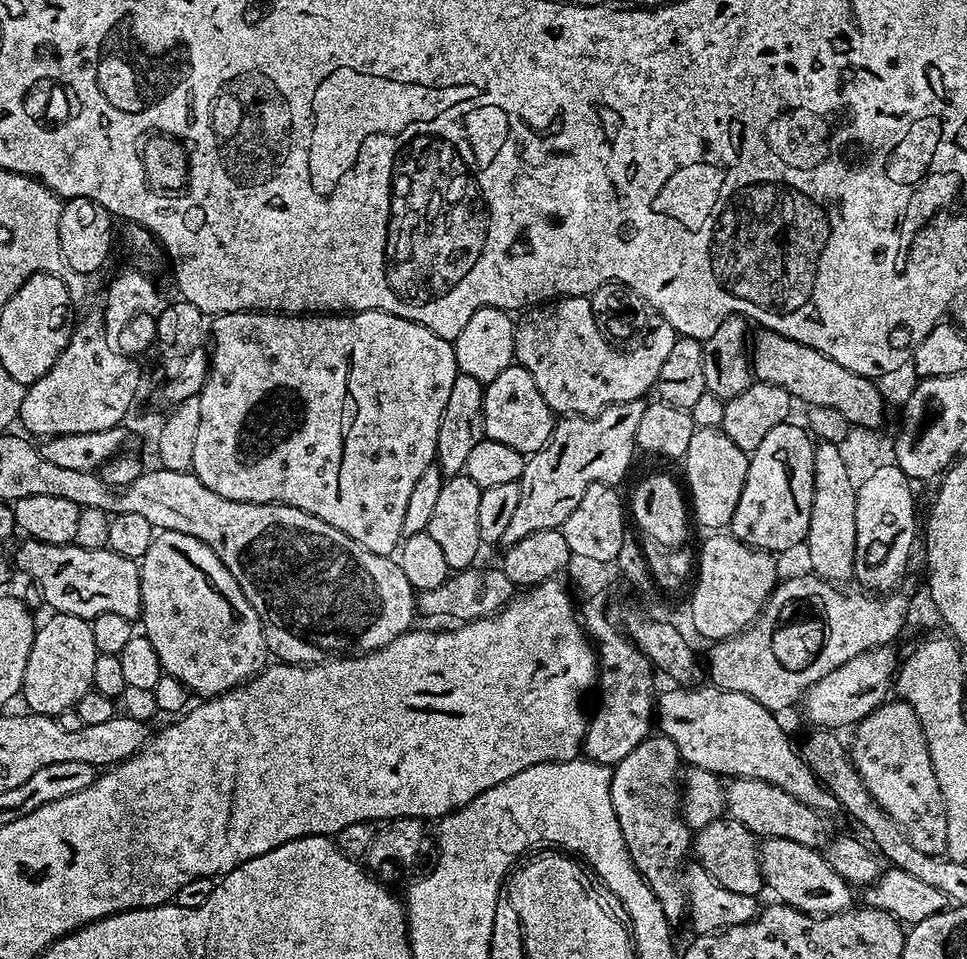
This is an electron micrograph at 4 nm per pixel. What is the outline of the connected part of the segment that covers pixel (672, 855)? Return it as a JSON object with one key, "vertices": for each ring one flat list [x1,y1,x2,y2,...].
{"vertices":[[650,734,638,746,634,746,634,750,630,750,630,754,622,758,622,762,614,765,610,786,610,798,614,806,614,814,618,814,618,826,622,826,622,838,626,838,626,850,630,850,630,858,634,866,638,866,650,890,654,890,654,898,662,902,662,914,666,914,669,922,685,919,684,874,686,861,694,848,694,832,681,813,682,788,678,783,681,776,682,761,678,746,674,746,674,742,666,735]]}

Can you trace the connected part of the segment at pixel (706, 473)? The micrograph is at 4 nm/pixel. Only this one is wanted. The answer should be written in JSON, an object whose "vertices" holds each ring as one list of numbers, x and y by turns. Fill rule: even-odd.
{"vertices":[[697,427,694,438,690,438,690,446,682,458,682,465,688,471,687,491,690,493,690,508,695,523,697,520,702,527,708,528,704,530,720,530,731,525,732,515,746,482,749,459,749,453,734,446,734,442,730,442,728,435,719,427]]}

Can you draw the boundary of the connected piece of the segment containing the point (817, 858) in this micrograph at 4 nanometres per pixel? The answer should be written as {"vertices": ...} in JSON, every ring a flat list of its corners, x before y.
{"vertices":[[767,837,759,845,760,872,764,876,764,883,770,889,777,901,797,908,799,912,806,912,817,918,833,916,839,912,846,912,853,907,853,885,849,884,832,870,823,851,802,846,802,842,790,842,790,838]]}

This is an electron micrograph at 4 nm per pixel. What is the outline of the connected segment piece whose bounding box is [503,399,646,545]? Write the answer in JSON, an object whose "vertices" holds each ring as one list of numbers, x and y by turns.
{"vertices":[[643,399,631,400,612,404,595,416,568,414,557,419,548,445,525,459,524,473,519,480,522,494,503,543,513,544,538,530,559,529,574,514,578,502,582,502,587,486,620,485,636,455,638,422,642,422,645,407]]}

